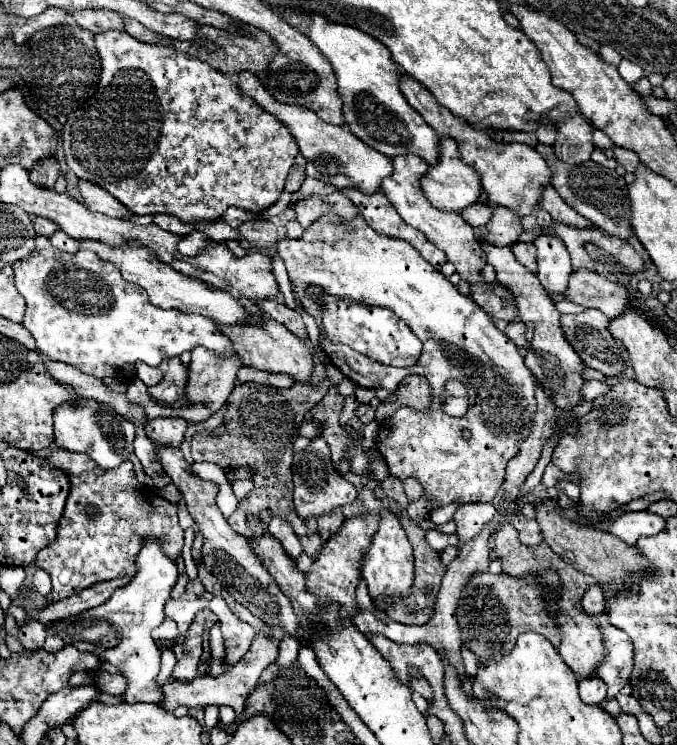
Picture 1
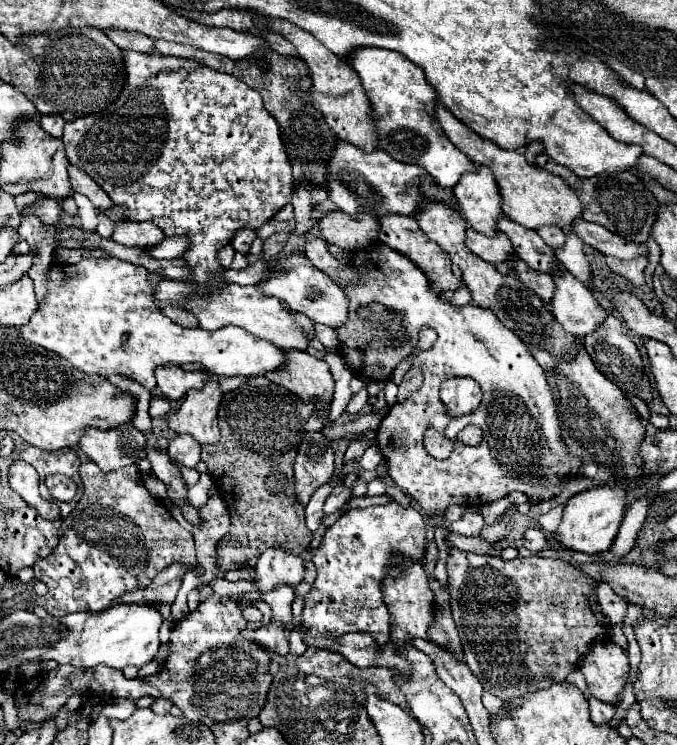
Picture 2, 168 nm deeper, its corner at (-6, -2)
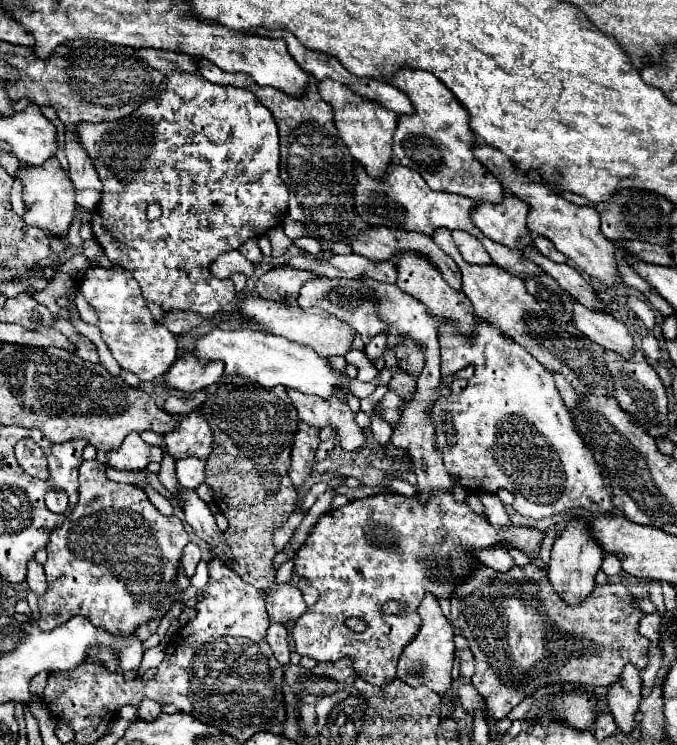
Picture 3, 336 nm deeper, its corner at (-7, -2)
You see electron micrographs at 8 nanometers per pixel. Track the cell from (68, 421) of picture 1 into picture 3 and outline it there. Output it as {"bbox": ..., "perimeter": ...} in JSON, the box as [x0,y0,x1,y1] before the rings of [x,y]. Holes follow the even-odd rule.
{"bbox":[107,432,161,470],"perimeter":[[[131,432],[117,450],[107,452],[107,464],[113,470],[145,470],[149,462],[161,462],[161,458],[161,448],[145,444],[137,432]]]}

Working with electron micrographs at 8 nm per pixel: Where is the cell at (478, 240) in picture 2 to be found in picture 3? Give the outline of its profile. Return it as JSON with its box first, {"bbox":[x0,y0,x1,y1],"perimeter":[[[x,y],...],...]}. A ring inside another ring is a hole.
{"bbox":[453,230,491,264],"perimeter":[[[455,230],[453,240],[455,240],[463,260],[467,260],[469,264],[491,264],[491,258],[489,258],[487,250],[483,248],[483,244],[475,236],[471,236],[467,232],[461,232],[461,230]]]}

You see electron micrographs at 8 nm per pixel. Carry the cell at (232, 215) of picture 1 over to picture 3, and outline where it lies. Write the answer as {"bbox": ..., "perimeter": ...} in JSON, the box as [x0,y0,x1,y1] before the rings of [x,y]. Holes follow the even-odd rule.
{"bbox":[239,238,263,264],"perimeter":[[[249,238],[247,242],[243,242],[243,246],[239,248],[243,254],[245,254],[245,258],[249,260],[249,262],[253,262],[253,264],[259,264],[261,260],[263,260],[263,254],[261,254],[261,250],[259,250],[259,246],[257,246],[257,238]]]}

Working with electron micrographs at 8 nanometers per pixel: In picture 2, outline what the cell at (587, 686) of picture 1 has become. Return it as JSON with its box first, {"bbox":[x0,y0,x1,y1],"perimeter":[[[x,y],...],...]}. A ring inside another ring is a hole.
{"bbox":[588,698,614,726],"perimeter":[[[590,698],[590,700],[588,700],[588,704],[590,704],[592,722],[594,722],[596,726],[608,724],[608,722],[612,720],[612,716],[614,716],[614,706],[610,706],[610,704],[604,704],[604,702],[596,700],[596,698]]]}

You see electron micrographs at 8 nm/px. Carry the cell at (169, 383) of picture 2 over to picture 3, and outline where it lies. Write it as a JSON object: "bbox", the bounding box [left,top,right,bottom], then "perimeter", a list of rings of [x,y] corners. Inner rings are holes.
{"bbox":[165,352,223,394],"perimeter":[[[185,352],[171,364],[165,374],[165,382],[169,388],[181,394],[193,394],[219,382],[221,374],[223,362],[209,362],[207,366],[199,366],[199,362],[195,362],[195,356],[191,352]]]}

